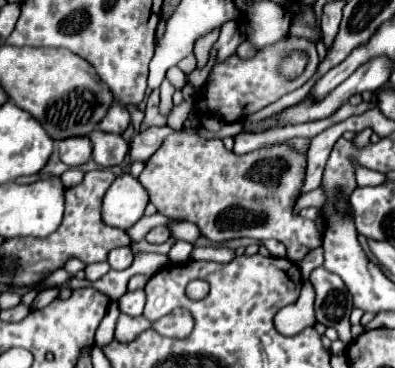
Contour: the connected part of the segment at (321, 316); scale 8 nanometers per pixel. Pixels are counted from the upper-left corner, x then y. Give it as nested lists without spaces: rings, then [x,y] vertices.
[[[322,266],[312,272],[310,282],[316,292],[316,320],[326,328],[334,328],[338,332],[338,338],[344,344],[350,344],[350,312],[354,308],[354,302],[348,300],[348,290],[344,282],[336,274],[326,272]]]

